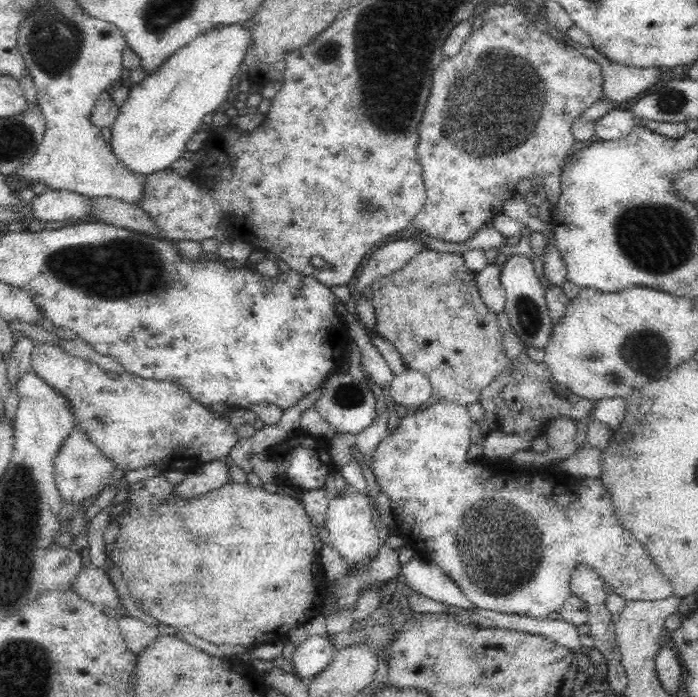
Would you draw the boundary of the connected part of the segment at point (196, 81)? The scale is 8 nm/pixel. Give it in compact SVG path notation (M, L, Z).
M243 23L222 25L219 29L199 34L186 46L176 50L172 57L154 74L146 76L128 93L126 102L119 108L119 115L112 124L110 147L116 158L133 173L146 176L166 170L186 152L186 142L200 130L202 119L217 111L230 88L243 80L244 60L252 42L252 35Z

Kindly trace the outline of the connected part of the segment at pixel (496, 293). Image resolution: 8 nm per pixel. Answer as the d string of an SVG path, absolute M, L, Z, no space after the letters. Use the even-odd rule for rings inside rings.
M488 265L475 276L475 282L480 300L497 316L505 313L506 298L500 283L500 268Z

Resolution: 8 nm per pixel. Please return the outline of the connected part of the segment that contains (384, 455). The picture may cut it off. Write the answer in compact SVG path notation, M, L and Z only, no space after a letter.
M433 401L425 408L403 413L395 433L391 435L388 432L388 436L376 448L374 458L372 458L372 467L374 467L372 472L380 490L386 493L390 499L394 522L396 523L399 536L404 539L404 544L408 544L408 546L413 548L415 554L425 561L439 566L454 581L454 584L460 588L462 594L473 604L475 609L491 610L492 612L507 614L508 616L547 617L548 614L557 612L568 600L570 596L569 580L571 579L572 571L579 564L590 566L602 579L602 582L606 586L610 586L611 593L623 596L627 601L664 600L674 595L672 583L660 572L656 562L649 556L648 550L644 548L644 545L636 541L636 538L628 529L625 529L620 524L620 517L613 510L612 497L609 496L608 490L604 488L600 480L592 480L585 477L581 479L572 476L566 477L560 475L557 469L550 473L548 469L542 467L541 469L532 468L526 471L532 477L532 484L521 484L521 482L516 482L511 472L505 468L507 460L491 461L490 466L484 467L477 465L479 463L478 459L468 463L466 461L466 454L468 454L470 447L469 434L471 426L471 418L466 411L466 407L456 403Z

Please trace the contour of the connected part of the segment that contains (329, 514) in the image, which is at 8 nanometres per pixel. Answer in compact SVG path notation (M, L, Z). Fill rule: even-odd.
M346 482L346 488L340 490L334 498L329 500L325 514L324 524L327 524L330 532L330 543L334 545L340 555L349 564L368 564L382 546L378 538L378 529L374 523L374 514L368 494L364 494L355 488L351 482Z

